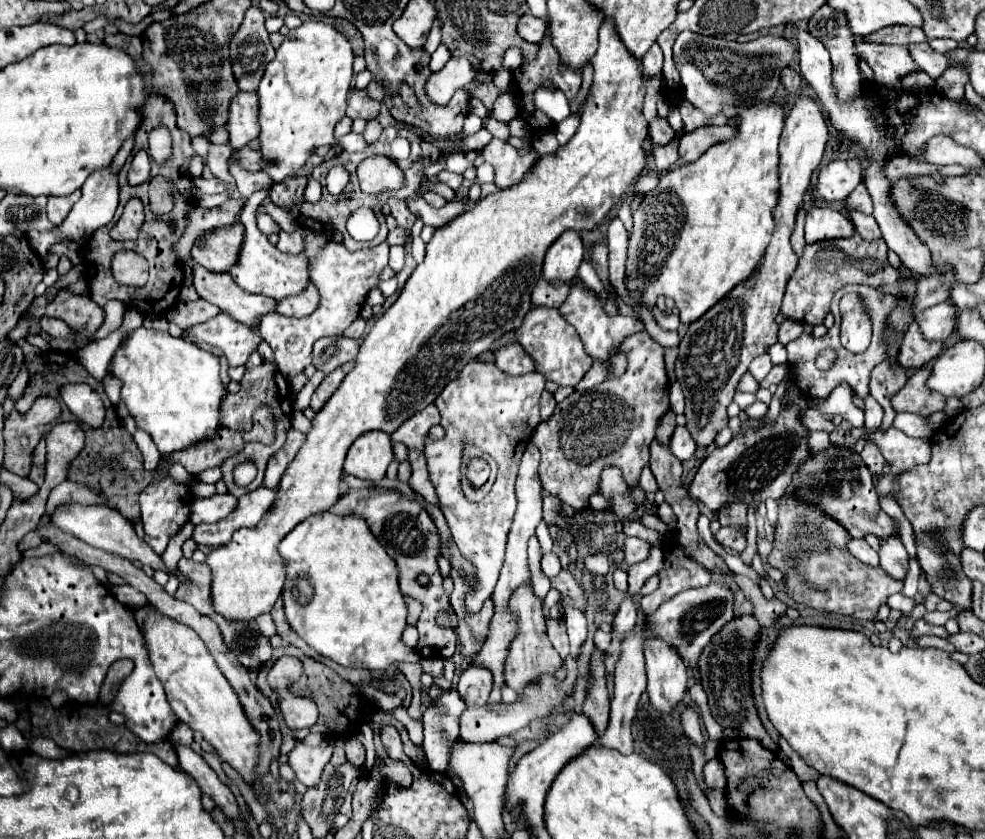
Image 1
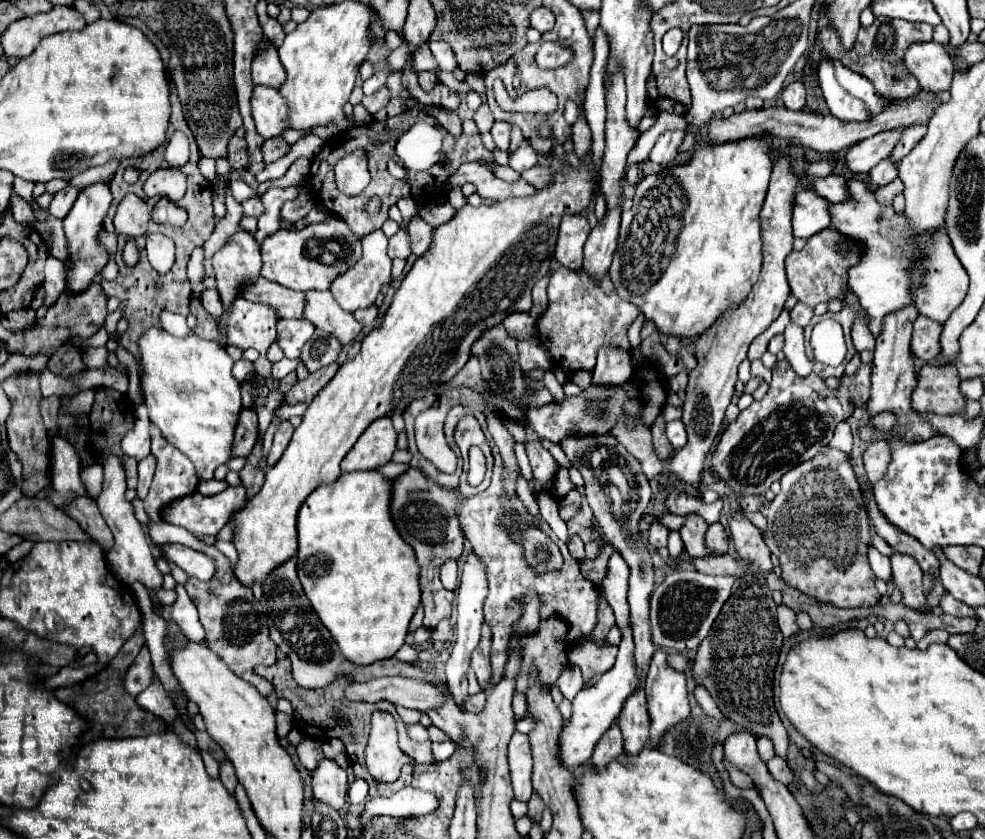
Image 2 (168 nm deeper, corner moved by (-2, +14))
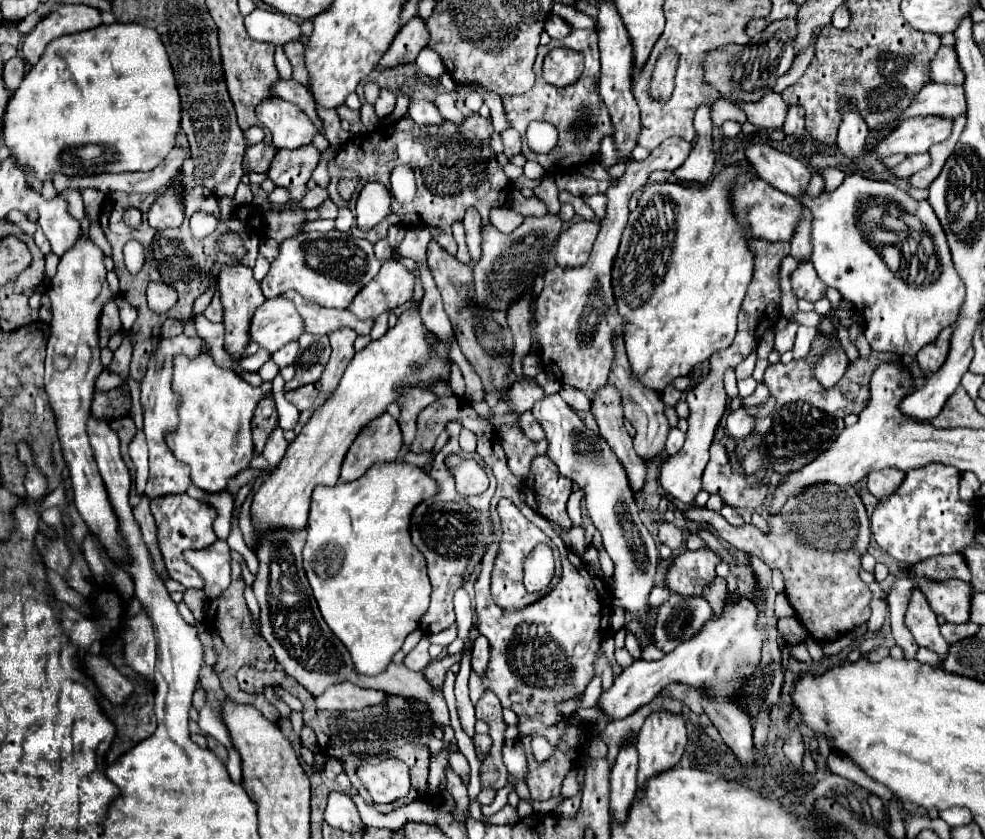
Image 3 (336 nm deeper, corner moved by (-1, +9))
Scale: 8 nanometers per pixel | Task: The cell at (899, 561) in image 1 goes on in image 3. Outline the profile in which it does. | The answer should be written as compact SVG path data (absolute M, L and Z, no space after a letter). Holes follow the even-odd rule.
M919 588L913 590L907 614L905 614L905 626L911 630L913 638L917 640L919 646L929 648L931 652L939 654L939 662L935 666L941 668L945 656L947 656L947 648L949 644L945 642L945 638L939 634L939 624L937 624L937 616L931 610L927 598L923 592L919 592Z

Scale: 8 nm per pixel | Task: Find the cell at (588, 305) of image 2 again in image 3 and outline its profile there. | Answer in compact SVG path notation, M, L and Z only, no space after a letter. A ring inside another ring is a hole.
M667 138L667 142L661 142L647 160L643 162L631 162L629 172L619 178L617 184L609 186L607 190L607 210L605 218L601 220L601 232L595 240L595 246L591 250L591 258L585 266L579 268L563 268L555 266L545 274L545 286L541 294L537 296L535 306L535 324L533 324L533 338L539 350L541 366L545 372L553 374L561 384L573 386L589 400L597 396L601 386L607 382L607 374L611 368L611 360L615 356L613 352L613 336L623 336L623 318L617 312L613 288L611 288L611 268L613 258L617 254L625 224L629 220L629 198L633 192L641 190L649 174L653 170L677 170L683 160L691 152L691 142L683 138Z

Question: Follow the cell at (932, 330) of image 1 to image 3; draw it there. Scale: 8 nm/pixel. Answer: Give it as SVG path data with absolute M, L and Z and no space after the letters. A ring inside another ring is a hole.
M847 176L845 182L833 190L823 192L819 198L803 198L803 202L811 208L815 222L813 222L813 266L819 274L819 278L829 286L839 290L839 294L849 300L863 316L867 328L865 338L869 340L871 348L877 352L895 352L895 354L907 354L915 356L923 346L937 340L939 332L947 326L955 324L955 318L959 316L959 308L963 304L965 286L959 278L953 262L951 252L947 246L947 238L943 234L943 228L927 200L913 200L905 190L891 182L877 182L863 176ZM865 198L887 198L897 202L903 210L913 212L921 218L925 232L933 238L935 250L939 256L939 278L925 286L915 286L903 282L899 276L895 276L887 264L883 262L881 254L867 244L861 238L861 232L857 228L857 202Z

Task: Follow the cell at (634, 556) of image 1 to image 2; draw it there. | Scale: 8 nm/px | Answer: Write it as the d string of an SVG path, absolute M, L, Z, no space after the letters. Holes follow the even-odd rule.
M654 521L648 529L648 543L654 549L658 549L658 547L666 547L666 539L668 539L668 529L662 523Z

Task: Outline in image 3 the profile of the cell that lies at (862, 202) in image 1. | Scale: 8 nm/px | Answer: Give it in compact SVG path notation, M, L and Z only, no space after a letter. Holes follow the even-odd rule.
M923 152L923 154L911 154L905 158L905 162L901 162L899 166L895 166L891 172L897 176L897 178L909 178L913 176L915 172L927 168L931 164L931 154L929 152Z

